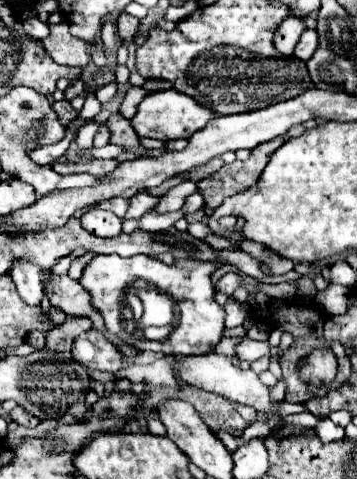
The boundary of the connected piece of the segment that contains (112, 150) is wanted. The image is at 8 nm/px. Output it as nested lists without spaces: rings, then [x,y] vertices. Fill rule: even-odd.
[[[106,144],[104,148],[90,148],[88,156],[90,158],[102,158],[102,160],[106,160],[106,158],[118,158],[122,152],[126,152],[126,148],[120,148],[116,144]]]

